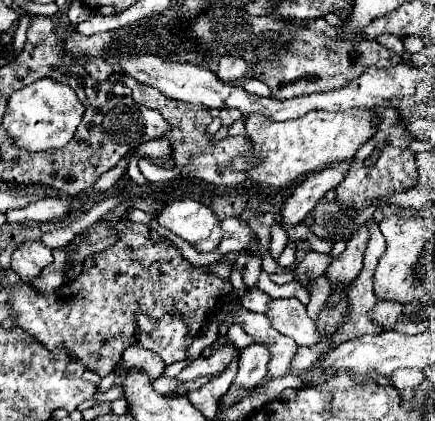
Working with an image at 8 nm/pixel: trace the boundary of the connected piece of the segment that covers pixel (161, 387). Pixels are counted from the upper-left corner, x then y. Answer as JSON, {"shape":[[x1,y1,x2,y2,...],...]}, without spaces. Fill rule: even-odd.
{"shape":[[159,377,153,381,153,389,161,395,169,395,171,391,175,391,175,387,183,387,183,381,173,377]]}

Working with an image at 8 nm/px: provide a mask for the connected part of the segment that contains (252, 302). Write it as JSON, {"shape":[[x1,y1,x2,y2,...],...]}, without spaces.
{"shape":[[249,289,243,299,241,299,241,305,249,311,257,311,257,313,265,313,267,311,267,301,271,301,271,297,267,293,263,293,261,289]]}

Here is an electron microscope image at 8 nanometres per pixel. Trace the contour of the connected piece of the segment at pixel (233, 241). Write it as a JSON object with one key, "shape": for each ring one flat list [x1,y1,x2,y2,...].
{"shape":[[229,217,229,219,221,221,219,227,223,231,223,241,217,247,219,253,227,255,231,251,249,251,251,249,251,243,255,241,255,233,241,219]]}

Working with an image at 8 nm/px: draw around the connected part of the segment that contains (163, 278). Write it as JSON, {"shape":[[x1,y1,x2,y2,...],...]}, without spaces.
{"shape":[[123,221,117,225,117,229,121,231,119,239,105,251,87,257,81,275,73,283,59,287,51,295,35,293,33,287,29,283,21,283,19,277,11,269,7,269,5,283,3,283,3,287,9,291,7,303,13,305,13,317,17,319,19,327,23,327,37,341,41,341,49,351,65,349,67,355,71,355,71,359,83,363,93,373,99,373,99,377,109,375,115,369,117,361,121,359,121,353,125,351,125,347,129,343,133,343,133,339,135,339,135,311,137,309,145,311,147,315,151,315,155,319,161,317,163,313,169,313,175,309,185,315,189,331,197,333,203,327,203,321,207,321,215,313,219,299,223,301,223,297,227,293,231,293,231,289,233,289,231,283,205,273,203,267,189,265,189,261,181,257,181,253,173,247,173,243,169,239,149,241,147,225]]}

